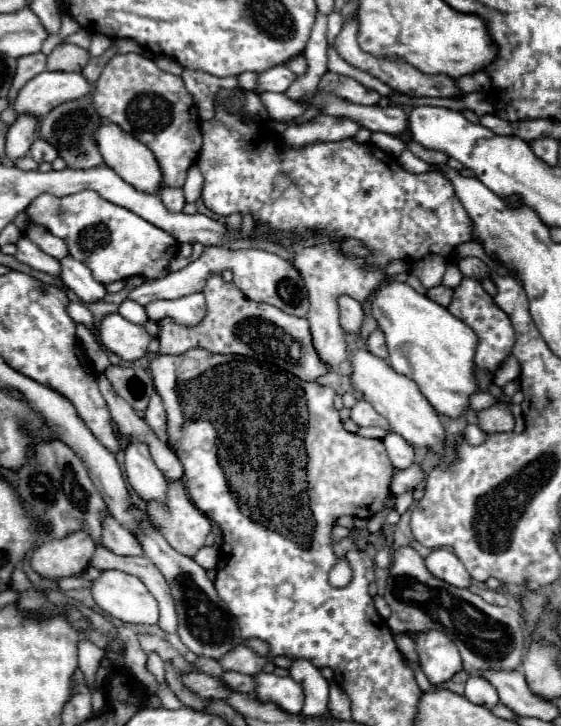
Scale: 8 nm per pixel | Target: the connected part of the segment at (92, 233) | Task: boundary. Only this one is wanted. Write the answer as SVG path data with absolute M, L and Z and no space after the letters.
M82 191L82 193L66 195L66 197L54 197L54 195L42 193L30 203L30 207L26 211L30 215L30 221L48 227L50 233L64 239L66 247L68 247L68 253L74 259L82 261L92 271L94 279L102 285L108 285L112 281L122 281L122 279L134 277L134 275L148 277L148 279L166 277L168 275L168 265L170 265L172 257L178 253L178 247L180 247L180 243L168 231L148 223L140 215L136 215L136 213L132 213L132 211L120 207L120 205L114 205L114 203L102 199L94 191Z

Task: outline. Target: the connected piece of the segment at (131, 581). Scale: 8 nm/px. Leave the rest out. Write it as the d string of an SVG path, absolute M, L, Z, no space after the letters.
M102 571L100 577L92 581L90 593L96 605L114 619L120 619L124 623L144 623L144 625L158 623L158 603L152 597L152 593L146 589L146 585L134 575L128 575L124 571Z

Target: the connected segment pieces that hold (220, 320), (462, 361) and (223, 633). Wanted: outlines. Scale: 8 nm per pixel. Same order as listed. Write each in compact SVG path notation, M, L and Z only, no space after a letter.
M214 275L206 281L202 291L208 301L208 315L196 327L182 327L172 323L170 319L160 321L160 353L162 355L182 355L188 349L206 349L210 353L236 353L244 357L254 357L256 361L278 365L280 369L290 371L292 375L314 381L316 377L328 373L326 365L318 361L318 353L314 353L310 341L310 327L304 317L288 315L278 307L268 303L256 303L242 295L232 283L222 281L220 275Z
M388 281L372 297L372 317L386 337L390 365L394 371L410 377L434 409L448 417L460 417L468 409L468 397L476 391L474 379L474 331L458 321L446 307L426 295L416 293L408 283Z
M148 521L142 523L142 533L138 535L138 541L144 549L144 555L158 567L158 571L164 575L170 587L172 599L176 603L178 635L192 653L210 657L210 659L220 659L234 645L242 643L242 639L238 637L238 625L234 617L230 617L230 611L226 609L226 605L222 605L222 599L218 597L214 583L208 579L204 567L200 567L192 557L186 557L174 551L168 545L168 541Z

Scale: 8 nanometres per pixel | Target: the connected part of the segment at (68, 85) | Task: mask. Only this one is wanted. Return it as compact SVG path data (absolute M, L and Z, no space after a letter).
M44 71L36 75L16 99L16 113L34 113L36 117L48 115L54 107L86 97L92 83L74 71Z

